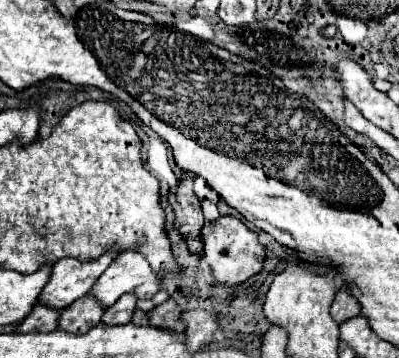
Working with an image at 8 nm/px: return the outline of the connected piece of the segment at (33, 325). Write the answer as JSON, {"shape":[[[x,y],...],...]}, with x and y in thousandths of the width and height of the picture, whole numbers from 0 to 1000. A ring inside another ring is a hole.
{"shape":[[[93,846],[83,858],[83,869],[63,885],[63,897],[43,913],[43,925],[53,925],[53,930],[78,930],[78,925],[128,930],[148,913],[148,880],[153,880],[148,863]]]}

